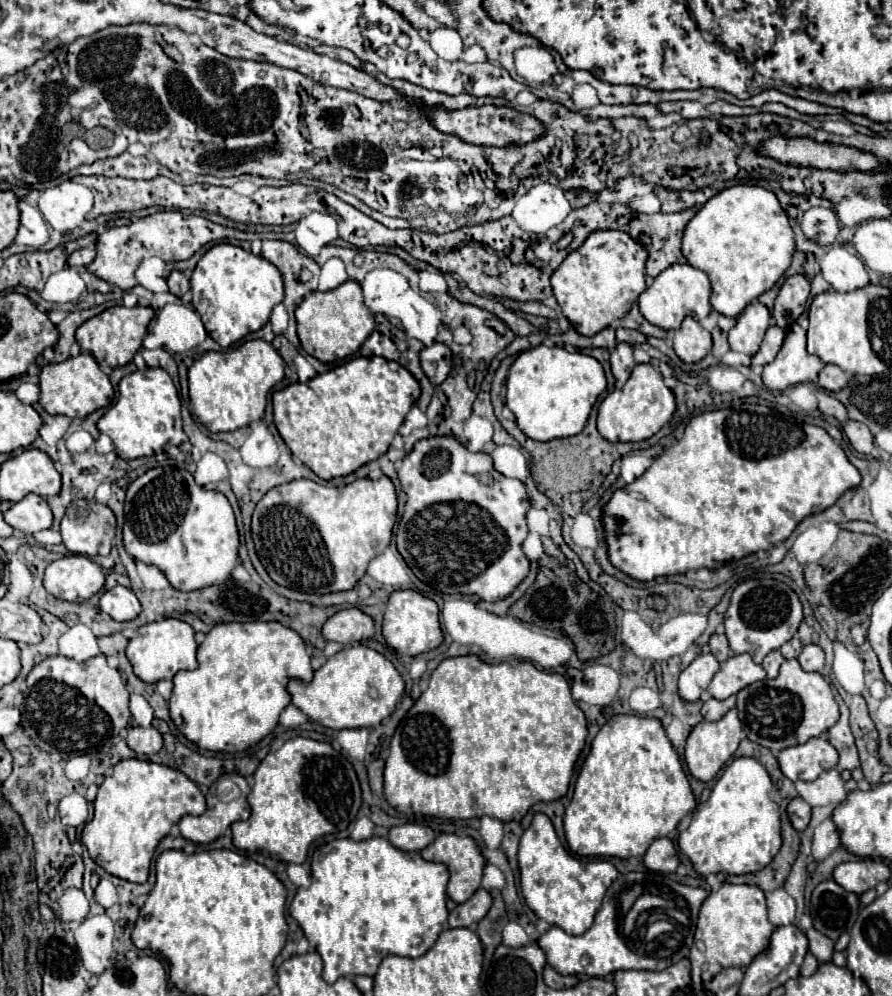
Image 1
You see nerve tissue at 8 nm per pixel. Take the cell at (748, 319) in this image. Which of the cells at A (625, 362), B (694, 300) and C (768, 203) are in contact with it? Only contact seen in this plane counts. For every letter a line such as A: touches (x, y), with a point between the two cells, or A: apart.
A: apart
B: apart
C: touches (747, 306)

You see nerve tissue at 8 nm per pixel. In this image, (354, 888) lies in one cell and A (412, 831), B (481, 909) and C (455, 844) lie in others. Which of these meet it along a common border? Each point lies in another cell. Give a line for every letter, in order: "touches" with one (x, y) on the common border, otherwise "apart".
A: touches (399, 848)
B: touches (447, 919)
C: touches (443, 864)

